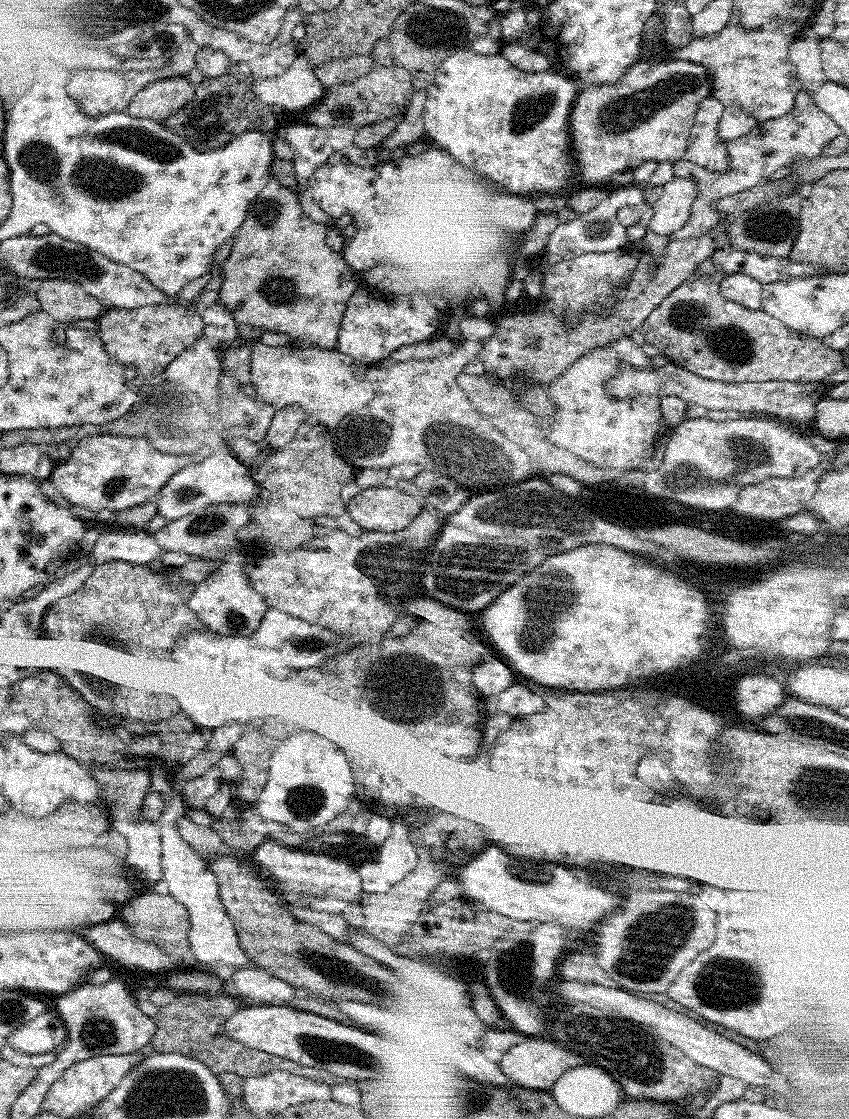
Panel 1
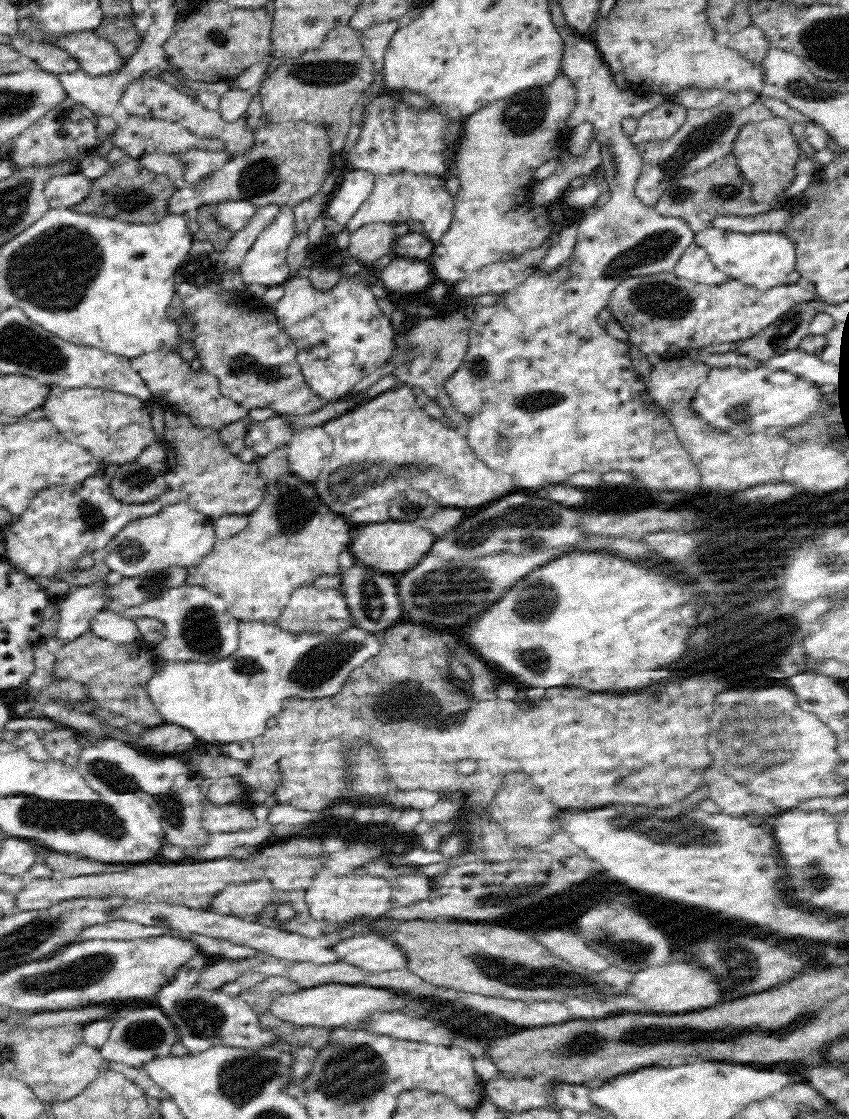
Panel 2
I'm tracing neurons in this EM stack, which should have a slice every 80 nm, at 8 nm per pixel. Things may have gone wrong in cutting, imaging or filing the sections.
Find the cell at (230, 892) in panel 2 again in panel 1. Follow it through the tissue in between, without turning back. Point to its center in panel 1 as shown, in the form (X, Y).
(159, 919)

